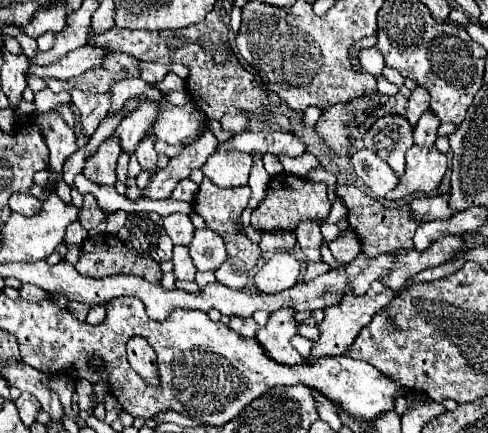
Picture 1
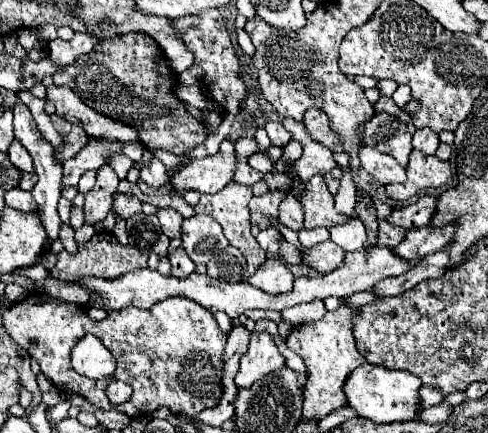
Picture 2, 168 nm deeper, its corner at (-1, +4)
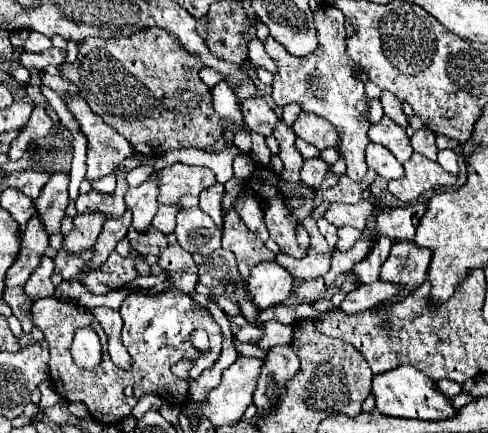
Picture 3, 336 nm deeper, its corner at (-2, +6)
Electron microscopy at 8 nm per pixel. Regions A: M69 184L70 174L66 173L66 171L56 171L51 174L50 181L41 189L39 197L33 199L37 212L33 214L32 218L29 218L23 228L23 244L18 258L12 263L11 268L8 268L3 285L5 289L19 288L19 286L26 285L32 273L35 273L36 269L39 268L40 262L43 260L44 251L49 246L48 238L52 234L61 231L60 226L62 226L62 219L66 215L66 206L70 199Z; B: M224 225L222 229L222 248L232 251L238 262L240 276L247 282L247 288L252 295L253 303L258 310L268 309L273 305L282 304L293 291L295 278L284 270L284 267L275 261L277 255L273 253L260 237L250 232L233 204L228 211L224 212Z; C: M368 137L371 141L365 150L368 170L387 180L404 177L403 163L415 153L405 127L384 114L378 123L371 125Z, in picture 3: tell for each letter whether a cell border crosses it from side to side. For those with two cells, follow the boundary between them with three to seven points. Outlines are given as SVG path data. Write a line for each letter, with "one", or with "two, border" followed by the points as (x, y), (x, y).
A: two, border (37, 211), (42, 215), (43, 224), (50, 235)
B: two, border (274, 260), (259, 262), (249, 272), (247, 281)
C: two, border (371, 143), (375, 142), (385, 146), (402, 164)

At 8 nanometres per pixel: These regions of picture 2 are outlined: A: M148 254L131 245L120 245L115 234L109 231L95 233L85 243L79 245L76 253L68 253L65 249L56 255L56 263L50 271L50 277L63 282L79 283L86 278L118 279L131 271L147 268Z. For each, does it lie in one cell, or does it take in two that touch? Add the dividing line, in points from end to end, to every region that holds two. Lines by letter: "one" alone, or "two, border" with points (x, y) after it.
A: one

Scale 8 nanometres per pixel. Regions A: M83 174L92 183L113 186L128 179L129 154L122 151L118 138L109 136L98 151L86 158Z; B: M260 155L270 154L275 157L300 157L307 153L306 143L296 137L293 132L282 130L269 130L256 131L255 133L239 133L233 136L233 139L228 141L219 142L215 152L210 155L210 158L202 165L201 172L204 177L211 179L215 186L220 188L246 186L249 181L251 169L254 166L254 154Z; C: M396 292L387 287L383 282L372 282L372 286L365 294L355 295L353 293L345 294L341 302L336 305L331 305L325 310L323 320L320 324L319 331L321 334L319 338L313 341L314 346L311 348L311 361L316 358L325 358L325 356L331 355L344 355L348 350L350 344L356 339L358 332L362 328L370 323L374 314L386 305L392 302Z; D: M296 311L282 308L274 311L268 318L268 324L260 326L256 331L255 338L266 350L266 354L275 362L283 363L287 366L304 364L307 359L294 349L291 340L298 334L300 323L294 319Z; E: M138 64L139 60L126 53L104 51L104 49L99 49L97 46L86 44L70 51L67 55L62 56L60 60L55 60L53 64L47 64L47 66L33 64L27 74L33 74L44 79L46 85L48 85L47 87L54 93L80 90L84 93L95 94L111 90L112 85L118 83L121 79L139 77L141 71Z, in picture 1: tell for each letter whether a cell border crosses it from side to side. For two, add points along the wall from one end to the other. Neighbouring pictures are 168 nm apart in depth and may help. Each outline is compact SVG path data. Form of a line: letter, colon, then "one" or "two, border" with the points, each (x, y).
A: two, border (122, 151), (116, 160), (115, 172), (117, 180)
B: two, border (215, 152), (238, 150), (253, 154)
C: one
D: one
E: two, border (109, 54), (97, 66), (72, 78), (46, 77), (44, 79)

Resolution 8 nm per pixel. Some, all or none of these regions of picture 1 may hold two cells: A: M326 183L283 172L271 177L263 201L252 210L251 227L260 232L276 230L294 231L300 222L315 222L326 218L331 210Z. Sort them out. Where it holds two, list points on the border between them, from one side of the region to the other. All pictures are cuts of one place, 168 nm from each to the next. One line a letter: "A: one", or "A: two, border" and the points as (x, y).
A: one

